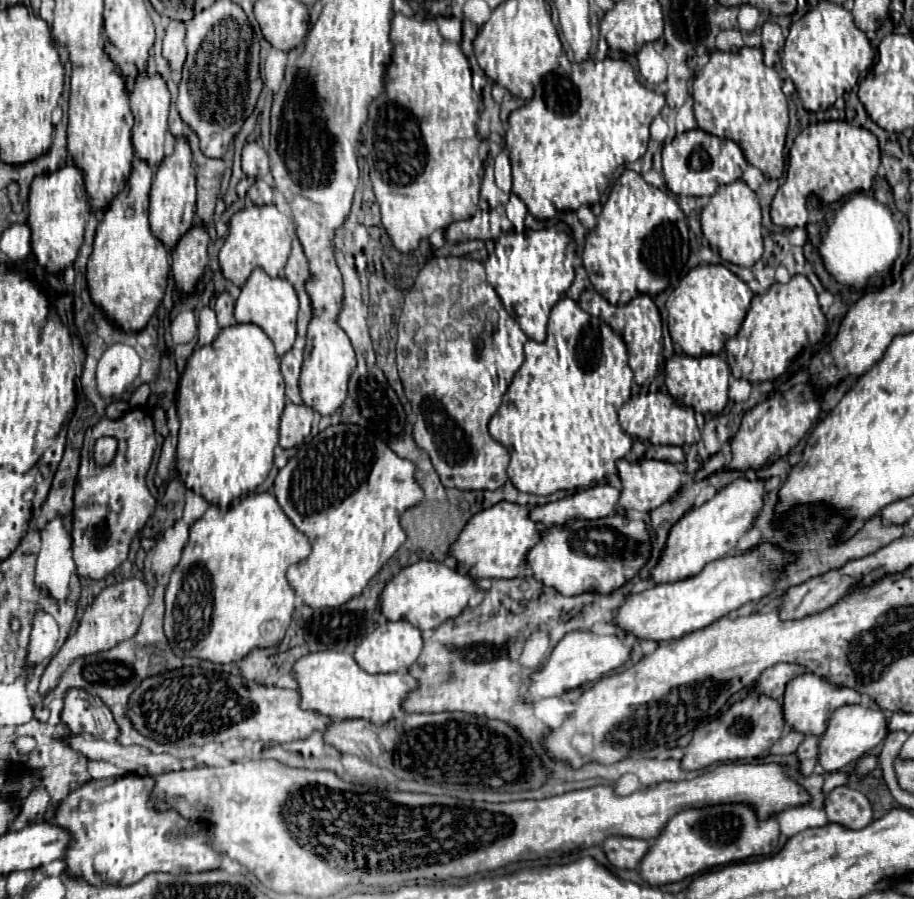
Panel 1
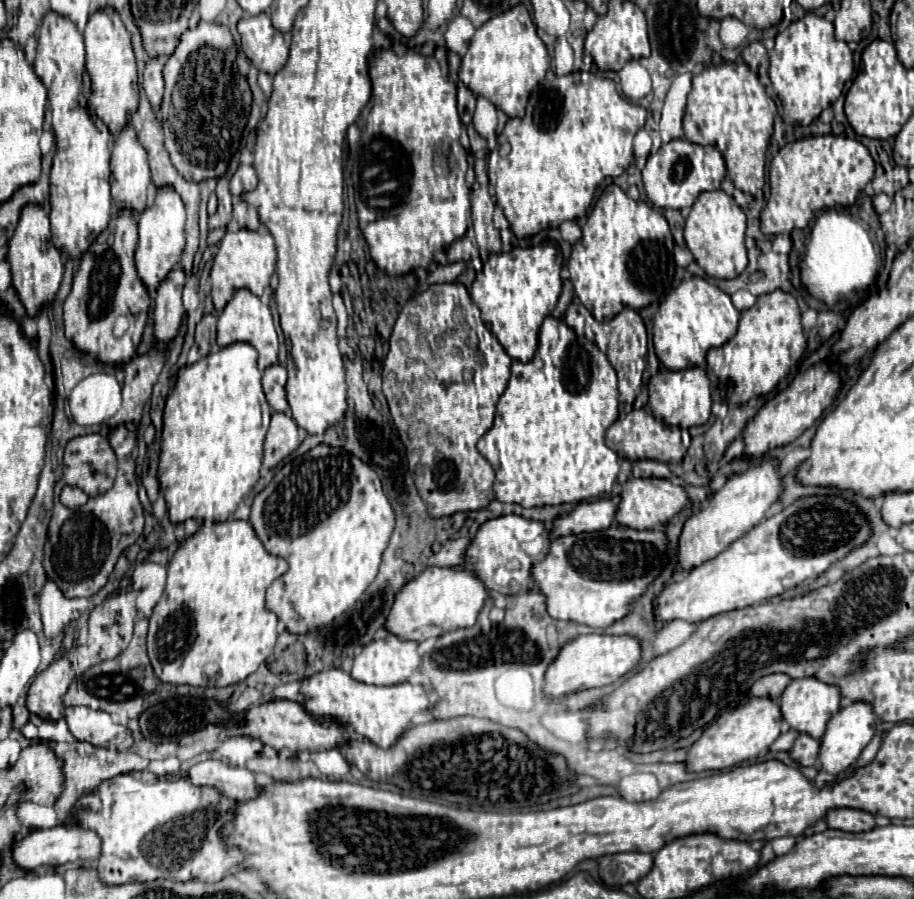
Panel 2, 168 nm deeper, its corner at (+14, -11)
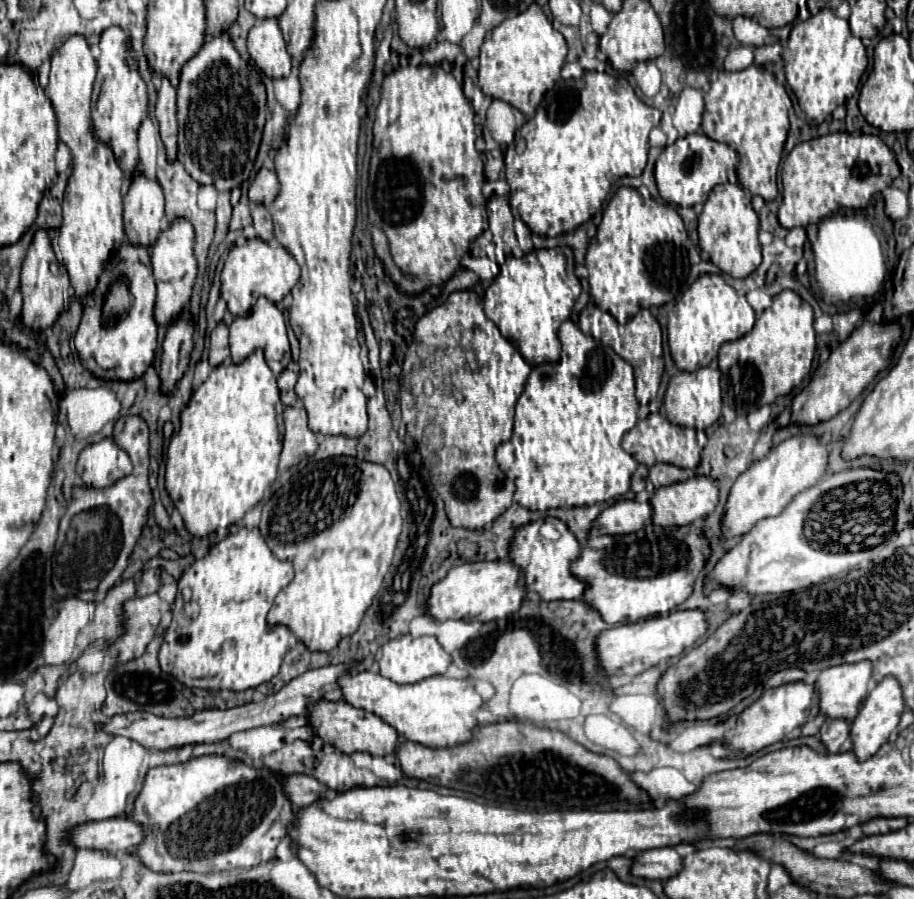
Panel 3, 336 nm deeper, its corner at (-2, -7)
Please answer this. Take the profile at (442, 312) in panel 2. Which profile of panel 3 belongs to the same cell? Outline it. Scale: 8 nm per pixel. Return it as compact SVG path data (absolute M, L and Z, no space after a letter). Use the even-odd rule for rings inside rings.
M472 290L452 292L442 306L416 322L414 344L408 348L400 376L402 422L418 446L432 486L446 504L450 524L456 528L484 530L512 506L514 484L498 468L494 452L498 444L508 442L512 436L514 406L530 372L532 366L522 358L518 348L484 316L480 298Z

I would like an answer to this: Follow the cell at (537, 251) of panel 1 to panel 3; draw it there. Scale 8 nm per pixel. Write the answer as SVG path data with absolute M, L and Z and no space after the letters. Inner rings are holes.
M534 250L522 258L508 256L500 274L483 296L484 314L500 328L532 366L556 362L560 358L558 328L570 318L572 306L580 294L580 282L568 274L566 258L560 250Z

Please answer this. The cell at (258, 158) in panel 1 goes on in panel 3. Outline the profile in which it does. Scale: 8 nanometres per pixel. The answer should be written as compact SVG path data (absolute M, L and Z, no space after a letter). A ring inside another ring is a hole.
M262 168L256 174L256 178L254 178L254 182L252 182L250 190L248 190L248 198L254 204L270 206L272 200L278 196L278 192L280 192L280 182L278 182L276 172Z

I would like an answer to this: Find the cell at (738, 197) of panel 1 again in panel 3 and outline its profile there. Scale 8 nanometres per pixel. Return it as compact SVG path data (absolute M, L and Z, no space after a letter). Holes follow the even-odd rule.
M718 184L708 194L702 214L698 216L700 248L710 256L722 272L732 278L746 278L760 266L760 242L758 242L758 214L750 204L750 196L738 184Z

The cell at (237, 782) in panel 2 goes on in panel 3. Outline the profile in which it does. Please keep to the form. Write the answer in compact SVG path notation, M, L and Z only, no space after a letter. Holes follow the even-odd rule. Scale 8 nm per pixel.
M304 774L282 778L282 784L284 784L286 796L290 798L295 812L306 808L308 804L314 804L320 798L326 798L328 794L332 794L332 790L328 786L320 784L312 776L304 776Z

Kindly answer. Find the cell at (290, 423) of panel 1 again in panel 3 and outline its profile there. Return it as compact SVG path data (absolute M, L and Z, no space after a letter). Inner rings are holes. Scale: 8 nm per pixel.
M288 406L284 410L284 448L280 456L280 470L300 462L300 456L312 456L318 450L316 434L308 428L306 410L302 406Z

